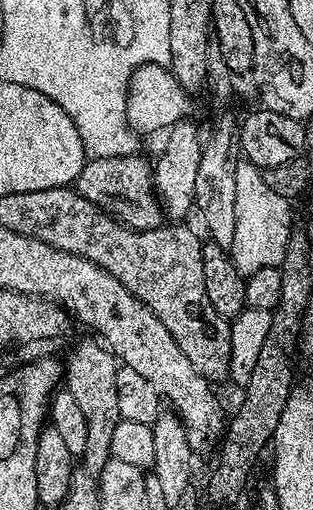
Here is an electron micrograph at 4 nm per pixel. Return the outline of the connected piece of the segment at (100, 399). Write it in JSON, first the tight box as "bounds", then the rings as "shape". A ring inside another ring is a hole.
{"bounds":[63,341,122,478],"shape":[[[93,341],[79,342],[70,351],[69,358],[64,358],[63,385],[79,403],[87,421],[87,443],[79,457],[80,464],[91,476],[98,478],[110,459],[111,435],[122,420],[119,415],[119,395],[115,395],[119,362],[104,344]]]}

